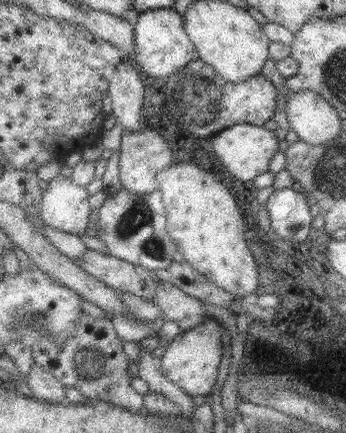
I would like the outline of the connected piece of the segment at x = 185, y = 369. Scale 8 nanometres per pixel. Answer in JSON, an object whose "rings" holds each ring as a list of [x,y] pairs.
{"rings":[[[210,316],[193,329],[182,330],[179,336],[166,345],[167,351],[162,358],[161,367],[163,374],[189,396],[205,397],[211,395],[214,390],[223,353],[221,340],[223,326]]]}

